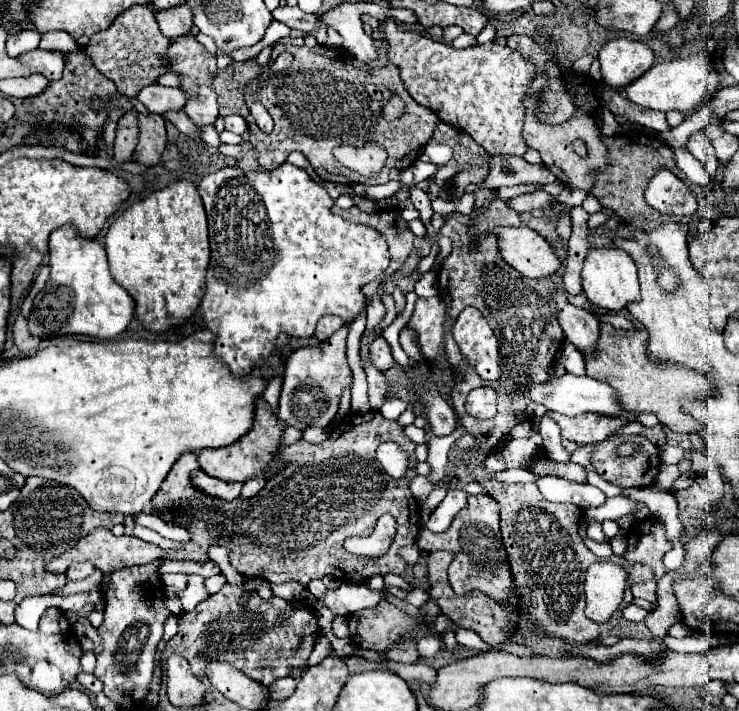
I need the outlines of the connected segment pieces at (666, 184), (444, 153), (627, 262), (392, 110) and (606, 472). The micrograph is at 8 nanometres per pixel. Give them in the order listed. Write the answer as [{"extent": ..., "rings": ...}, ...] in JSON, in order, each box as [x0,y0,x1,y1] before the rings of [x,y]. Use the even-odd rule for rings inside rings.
[{"extent":[645,170,693,214],"rings":[[[661,170],[649,182],[645,200],[663,214],[693,214],[693,192],[669,170]]]},{"extent":[419,140,453,166],"rings":[[[435,140],[427,142],[427,144],[421,148],[421,152],[419,152],[419,160],[423,160],[423,162],[433,162],[433,164],[437,164],[437,166],[449,164],[451,158],[453,158],[451,146],[449,146],[449,144],[435,142]]]},{"extent":[581,248,641,312],"rings":[[[591,248],[581,270],[581,284],[591,304],[611,310],[611,312],[621,312],[627,304],[641,300],[637,268],[633,264],[633,258],[619,248],[603,248],[603,250]]]},{"extent":[381,92,405,121],"rings":[[[392,92],[391,98],[382,107],[381,115],[388,121],[392,121],[400,117],[405,109],[405,105],[396,93]]]},{"extent":[591,435,661,488],"rings":[[[629,435],[629,436],[615,436],[615,438],[607,438],[603,440],[601,444],[595,446],[593,450],[593,456],[591,456],[593,464],[595,464],[595,470],[605,478],[609,480],[611,484],[615,486],[621,486],[621,488],[641,488],[641,486],[651,486],[659,474],[659,466],[661,466],[661,460],[659,460],[659,448],[649,442],[645,436]],[[623,442],[633,442],[637,446],[637,450],[631,454],[631,456],[619,456],[617,454],[617,448],[623,444]]]}]

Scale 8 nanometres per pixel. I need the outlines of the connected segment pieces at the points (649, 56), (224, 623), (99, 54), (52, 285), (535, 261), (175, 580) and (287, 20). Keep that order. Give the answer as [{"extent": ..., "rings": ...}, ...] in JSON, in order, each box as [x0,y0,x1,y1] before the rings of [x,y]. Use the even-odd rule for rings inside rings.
[{"extent":[597,38,655,90],"rings":[[[629,38],[609,40],[599,50],[597,58],[601,62],[605,84],[615,90],[621,90],[637,80],[637,76],[645,74],[655,62],[655,54],[647,44]]]},{"extent":[163,584,319,686],"rings":[[[225,584],[221,592],[197,604],[193,612],[181,614],[179,632],[173,640],[167,642],[163,658],[167,654],[183,654],[185,658],[189,658],[191,668],[201,680],[205,678],[205,664],[209,660],[229,662],[263,686],[269,686],[269,682],[281,676],[289,676],[291,670],[299,666],[305,666],[307,670],[307,658],[319,636],[315,614],[301,602],[287,602],[277,596],[265,602],[259,598],[259,594],[253,594],[249,604],[241,606],[241,590],[243,586]],[[279,614],[285,616],[285,622],[281,624],[277,624]]]},{"extent":[85,6,171,96],"rings":[[[133,6],[121,12],[105,32],[93,34],[85,52],[91,56],[95,68],[115,82],[119,94],[137,96],[141,88],[155,84],[157,78],[163,72],[167,72],[167,68],[163,66],[163,60],[169,44],[171,40],[161,34],[151,8]]]},{"extent":[29,226,135,340],"rings":[[[61,226],[49,240],[49,280],[33,302],[29,330],[41,338],[61,338],[81,334],[99,340],[119,336],[133,320],[135,302],[131,294],[119,286],[107,264],[105,248],[91,238],[81,238],[73,226]]]},{"extent":[495,226,561,278],"rings":[[[527,226],[495,228],[501,258],[527,278],[545,278],[557,272],[561,262],[545,238]]]},{"extent":[163,573,187,594],"rings":[[[165,573],[165,576],[163,576],[163,584],[165,584],[167,590],[173,590],[175,594],[179,594],[187,586],[187,576],[179,573]]]},{"extent":[271,6,319,34],"rings":[[[279,6],[271,14],[273,14],[273,20],[279,20],[279,22],[287,24],[289,28],[297,28],[303,34],[309,34],[309,32],[319,28],[319,18],[313,16],[313,14],[303,12],[299,6],[295,6],[295,8],[291,8],[291,6],[283,6],[281,8]]]}]

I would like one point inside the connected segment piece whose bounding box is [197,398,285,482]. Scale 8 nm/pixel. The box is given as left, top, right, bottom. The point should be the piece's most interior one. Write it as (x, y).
(255, 454)

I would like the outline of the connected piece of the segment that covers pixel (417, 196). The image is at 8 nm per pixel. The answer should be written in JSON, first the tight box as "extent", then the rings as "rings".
{"extent":[411,188,433,224],"rings":[[[411,188],[411,200],[413,200],[415,208],[421,212],[423,224],[427,224],[427,220],[433,216],[433,208],[431,208],[431,200],[429,200],[427,192],[423,192],[421,188]]]}

